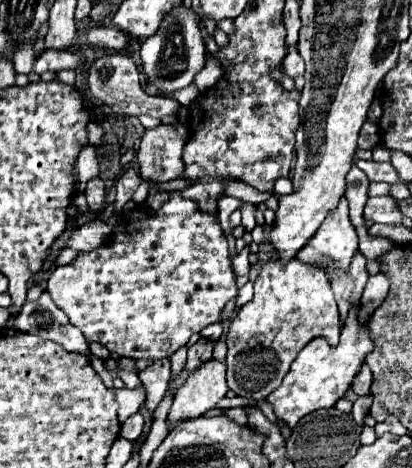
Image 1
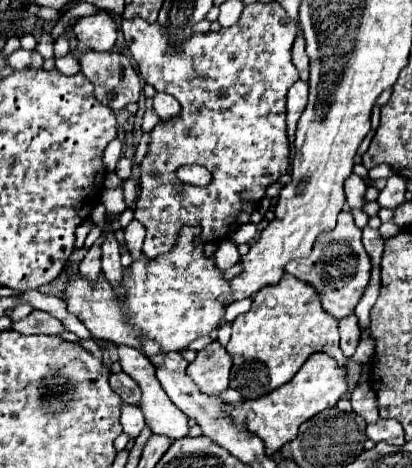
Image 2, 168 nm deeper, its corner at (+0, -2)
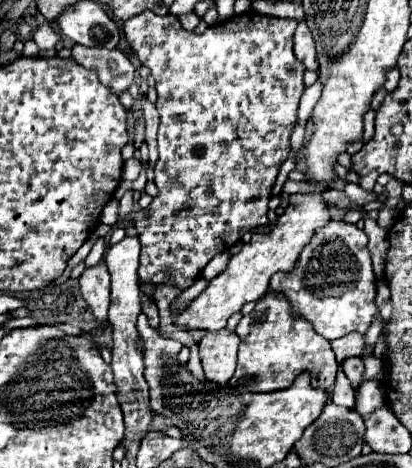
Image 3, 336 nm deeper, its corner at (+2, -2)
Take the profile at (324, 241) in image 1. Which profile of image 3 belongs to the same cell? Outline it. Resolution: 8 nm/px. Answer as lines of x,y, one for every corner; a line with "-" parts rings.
328,222
306,244
300,254
300,262
290,274
278,272
270,280
270,290
284,292
294,304
296,312
312,322
314,330
328,338
336,340
348,332
364,334
376,316
374,296
376,296
376,278
372,272
370,254
366,248
364,230
348,222

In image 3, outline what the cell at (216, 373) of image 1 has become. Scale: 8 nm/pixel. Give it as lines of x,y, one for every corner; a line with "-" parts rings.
208,332
200,340
200,360
208,382
224,386
236,368
240,338
230,332

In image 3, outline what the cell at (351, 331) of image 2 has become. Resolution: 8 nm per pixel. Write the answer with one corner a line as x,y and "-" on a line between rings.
358,356
346,358
346,360
342,362
342,370
344,370
344,374
348,376
348,380
352,382
352,386
354,386
354,388
358,388
358,386
360,386
360,382
362,382
362,372
364,372
362,358
358,358

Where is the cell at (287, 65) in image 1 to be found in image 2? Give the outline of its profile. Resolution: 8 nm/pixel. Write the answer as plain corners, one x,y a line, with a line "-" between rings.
298,34
294,40
294,46
292,46
292,62
300,72
300,80
306,80
310,74
310,58
308,58
304,46
306,46
306,42
304,42
302,34

